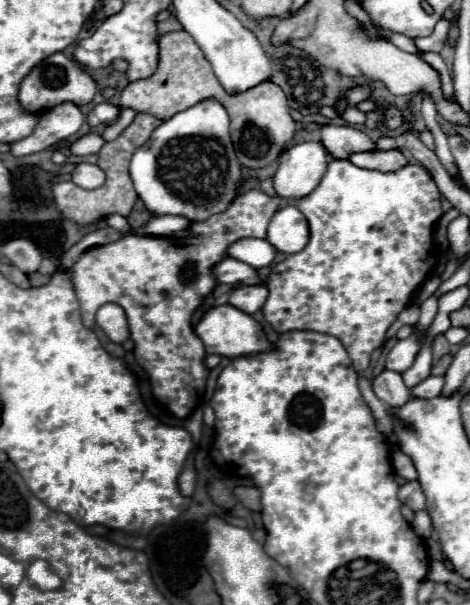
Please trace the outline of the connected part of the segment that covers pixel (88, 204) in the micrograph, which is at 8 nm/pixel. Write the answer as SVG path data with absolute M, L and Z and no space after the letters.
M138 113L136 119L120 133L118 139L106 143L100 153L98 153L98 167L102 167L102 171L106 173L106 183L98 189L92 189L92 191L86 191L86 189L80 189L76 187L74 183L64 183L66 185L66 191L60 191L60 183L54 183L52 185L52 193L56 197L56 207L58 211L80 223L80 225L86 225L86 223L96 223L112 213L118 213L118 215L128 215L132 211L132 205L134 201L138 199L134 187L132 187L132 181L130 181L130 175L128 175L128 163L134 155L134 151L138 147L142 147L142 143L146 143L152 135L152 131L162 123L162 119L150 115L150 113Z

